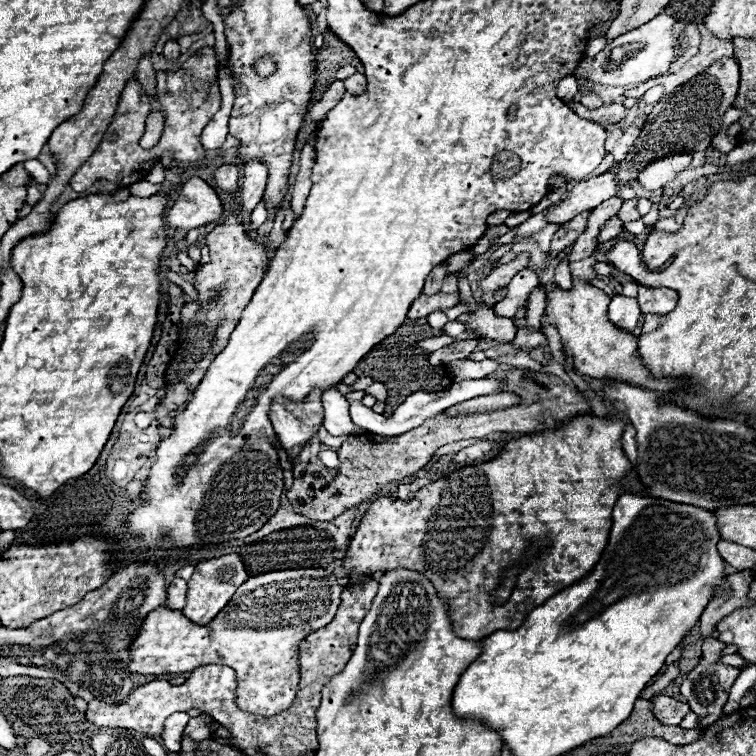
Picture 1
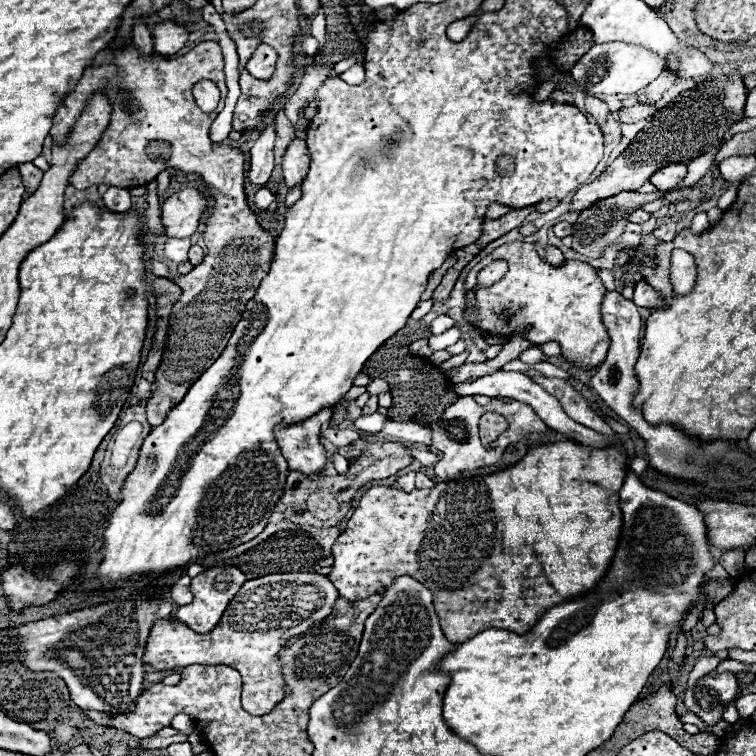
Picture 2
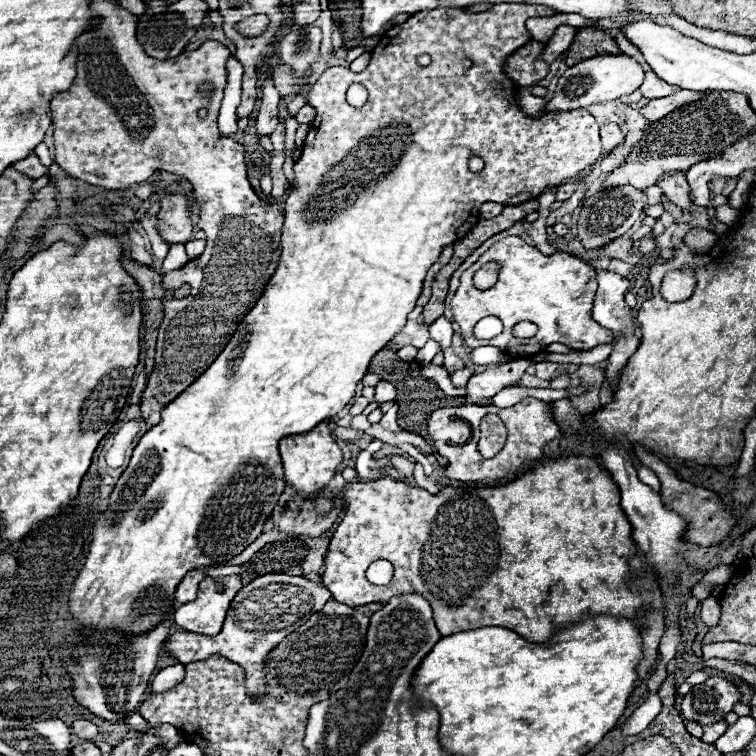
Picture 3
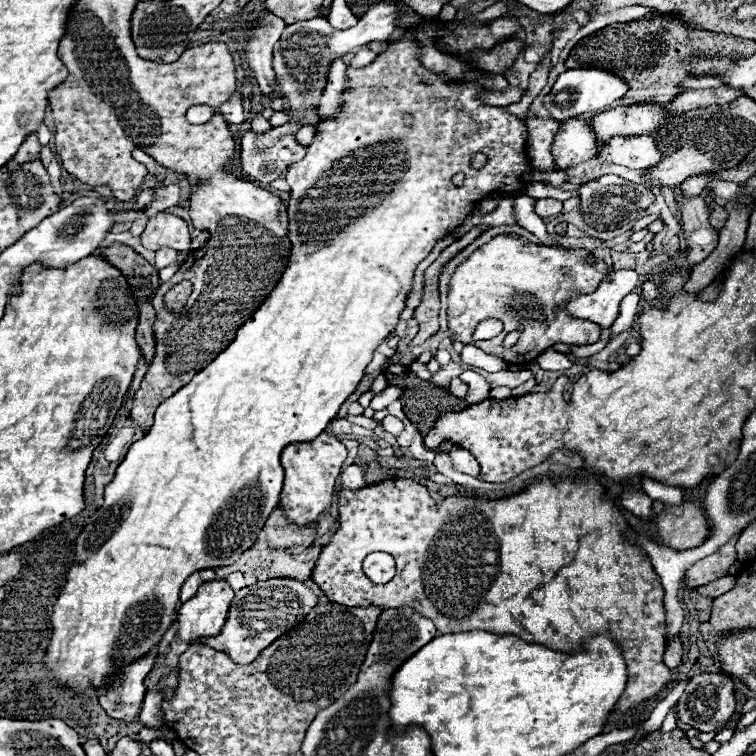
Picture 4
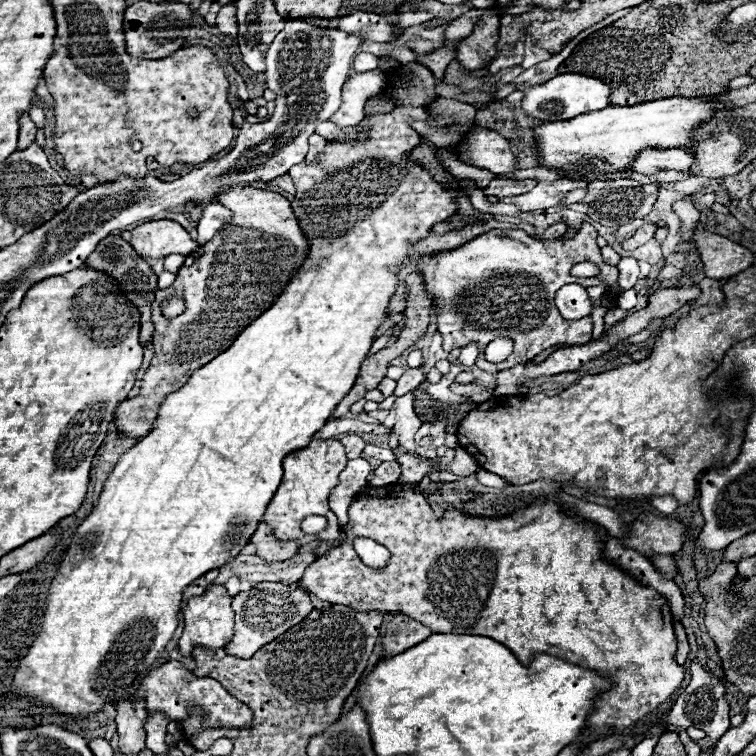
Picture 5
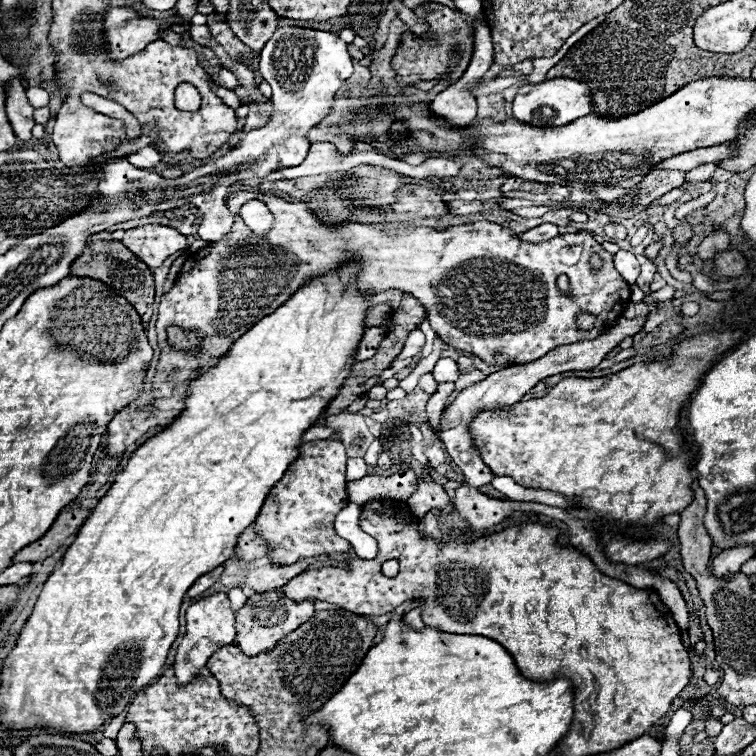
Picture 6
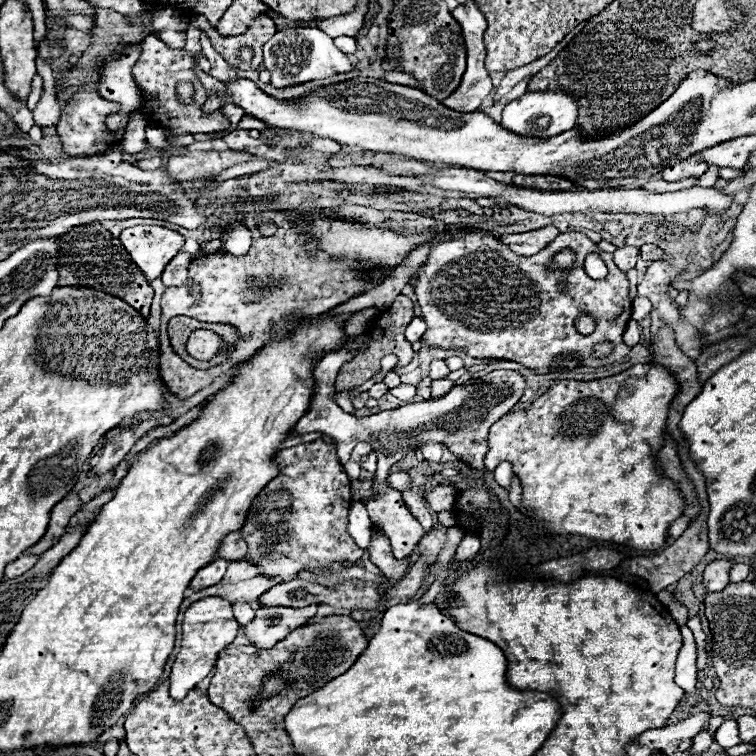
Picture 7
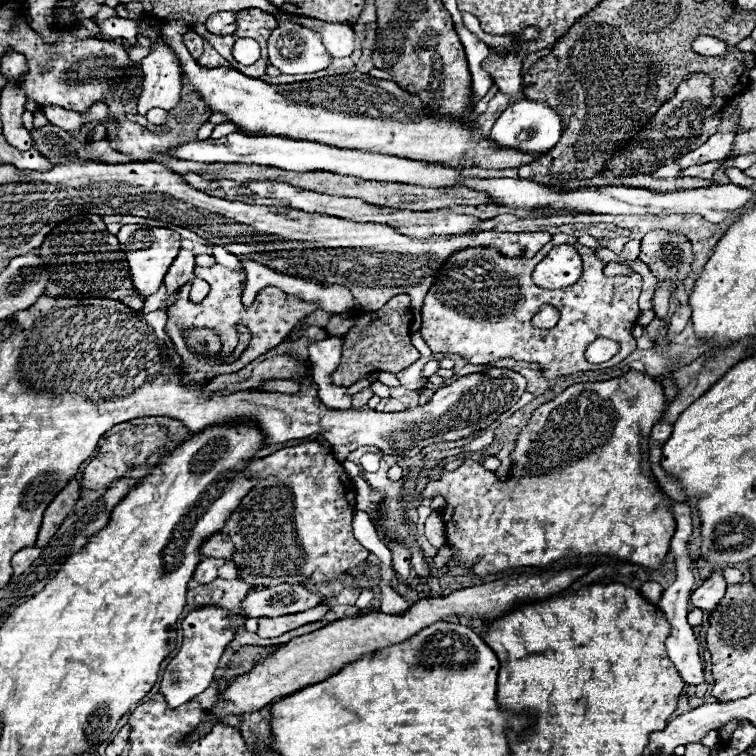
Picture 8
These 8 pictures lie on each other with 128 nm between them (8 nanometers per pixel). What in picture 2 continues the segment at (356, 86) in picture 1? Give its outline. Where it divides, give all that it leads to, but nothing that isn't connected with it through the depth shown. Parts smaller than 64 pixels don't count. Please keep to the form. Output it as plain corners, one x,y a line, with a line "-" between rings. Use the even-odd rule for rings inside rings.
356,62
352,68
348,68
346,72
340,74
340,78
348,84
360,84
364,80
364,66
360,62

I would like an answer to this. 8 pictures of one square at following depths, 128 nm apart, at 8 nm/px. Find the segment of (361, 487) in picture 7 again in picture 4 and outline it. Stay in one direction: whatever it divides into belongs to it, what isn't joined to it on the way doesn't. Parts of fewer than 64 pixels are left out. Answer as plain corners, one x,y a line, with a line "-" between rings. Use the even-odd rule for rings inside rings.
392,415
386,416
381,421
381,425
385,431
389,432
393,436
397,436
404,428
403,422
-
452,448
452,466
454,466
454,470
464,472
474,478
480,474
480,466
478,466
476,458
470,456
470,452
466,452
462,448

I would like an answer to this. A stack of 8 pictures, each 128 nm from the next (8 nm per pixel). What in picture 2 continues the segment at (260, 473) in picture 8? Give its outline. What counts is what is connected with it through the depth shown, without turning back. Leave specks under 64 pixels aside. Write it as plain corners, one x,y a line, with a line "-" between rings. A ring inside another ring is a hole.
326,408
316,416
296,426
280,426
274,430
282,456
288,462
288,470
302,474
320,474
328,462
328,454
320,444
320,430
332,418
332,410

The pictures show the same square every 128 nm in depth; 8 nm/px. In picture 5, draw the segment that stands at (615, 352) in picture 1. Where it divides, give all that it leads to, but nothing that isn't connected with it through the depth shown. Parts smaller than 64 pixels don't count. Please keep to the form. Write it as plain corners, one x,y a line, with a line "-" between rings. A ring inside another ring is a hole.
582,224
574,238
540,240
532,238
522,230
488,230
470,242
454,248
436,252
430,256
416,256
416,272
424,280
424,288
430,294
438,318
438,332
444,340
444,350
464,348
472,342
478,344
476,366
496,374
498,370
512,368
516,364
532,362
540,352
556,344
586,344
592,338
592,318
564,320
554,306
554,296
560,286
576,282
584,288
604,284
615,289
618,268
602,260
600,248
596,246
596,230
590,224
-
580,262
592,262
600,268
598,276
576,278
570,276
572,266
-
494,338
512,338
514,352
500,364
490,364
484,358
484,348

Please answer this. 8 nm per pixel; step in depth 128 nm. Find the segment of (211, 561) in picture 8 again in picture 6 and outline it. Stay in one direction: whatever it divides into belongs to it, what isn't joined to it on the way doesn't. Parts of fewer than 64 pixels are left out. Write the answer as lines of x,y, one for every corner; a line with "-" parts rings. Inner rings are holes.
220,564
218,568
214,568
212,572
206,572
206,574
202,574
192,586
190,586
190,590
188,590
188,596
190,598
194,598
194,596
200,596
204,590
208,590
218,578
220,578
220,574
224,572
224,564

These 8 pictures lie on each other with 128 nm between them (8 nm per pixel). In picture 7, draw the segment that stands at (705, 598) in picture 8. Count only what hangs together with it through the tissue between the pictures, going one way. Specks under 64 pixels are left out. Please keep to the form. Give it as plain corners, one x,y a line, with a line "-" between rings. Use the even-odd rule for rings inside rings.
714,560
704,570
704,586
708,592
720,592
728,584
728,572
732,568
732,560

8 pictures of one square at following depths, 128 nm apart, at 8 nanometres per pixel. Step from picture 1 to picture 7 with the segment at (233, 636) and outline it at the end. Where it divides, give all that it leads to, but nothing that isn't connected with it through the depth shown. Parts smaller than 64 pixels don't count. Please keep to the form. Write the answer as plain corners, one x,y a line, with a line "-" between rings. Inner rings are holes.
316,604
306,606
302,610
292,610
284,606
258,608
256,618
244,626
248,640
258,648
272,648
276,642
288,636
288,632
304,626
310,618
316,616

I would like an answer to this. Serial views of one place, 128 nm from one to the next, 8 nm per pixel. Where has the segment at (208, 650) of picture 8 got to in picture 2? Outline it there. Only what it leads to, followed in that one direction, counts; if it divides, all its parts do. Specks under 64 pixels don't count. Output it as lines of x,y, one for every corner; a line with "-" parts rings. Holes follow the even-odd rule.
208,568
206,572
192,578
192,594
194,600
188,606
180,606
176,612
176,620
184,622
198,634
206,634
216,628
220,616
224,614
228,602
236,596
240,586
246,582
246,576
234,568
-
226,580
226,588
216,590
216,584

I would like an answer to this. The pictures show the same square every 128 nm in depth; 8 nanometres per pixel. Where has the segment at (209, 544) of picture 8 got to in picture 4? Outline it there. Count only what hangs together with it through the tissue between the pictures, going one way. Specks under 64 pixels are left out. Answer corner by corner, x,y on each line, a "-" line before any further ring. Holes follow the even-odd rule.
274,508
274,512
270,514
270,518
266,520
266,524
262,528
264,538
272,548
288,550
290,554
300,554
308,546
312,546
314,534
316,534
316,522
306,528
298,528
294,524
284,522
284,520
286,518
280,512
280,508

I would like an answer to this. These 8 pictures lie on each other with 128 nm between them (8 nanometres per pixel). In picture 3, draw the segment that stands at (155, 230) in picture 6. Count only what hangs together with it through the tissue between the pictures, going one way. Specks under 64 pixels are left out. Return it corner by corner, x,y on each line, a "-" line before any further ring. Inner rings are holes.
166,194
160,200
160,212
156,216
156,230
168,244
184,244
192,236
192,222
188,212
188,200
182,194

